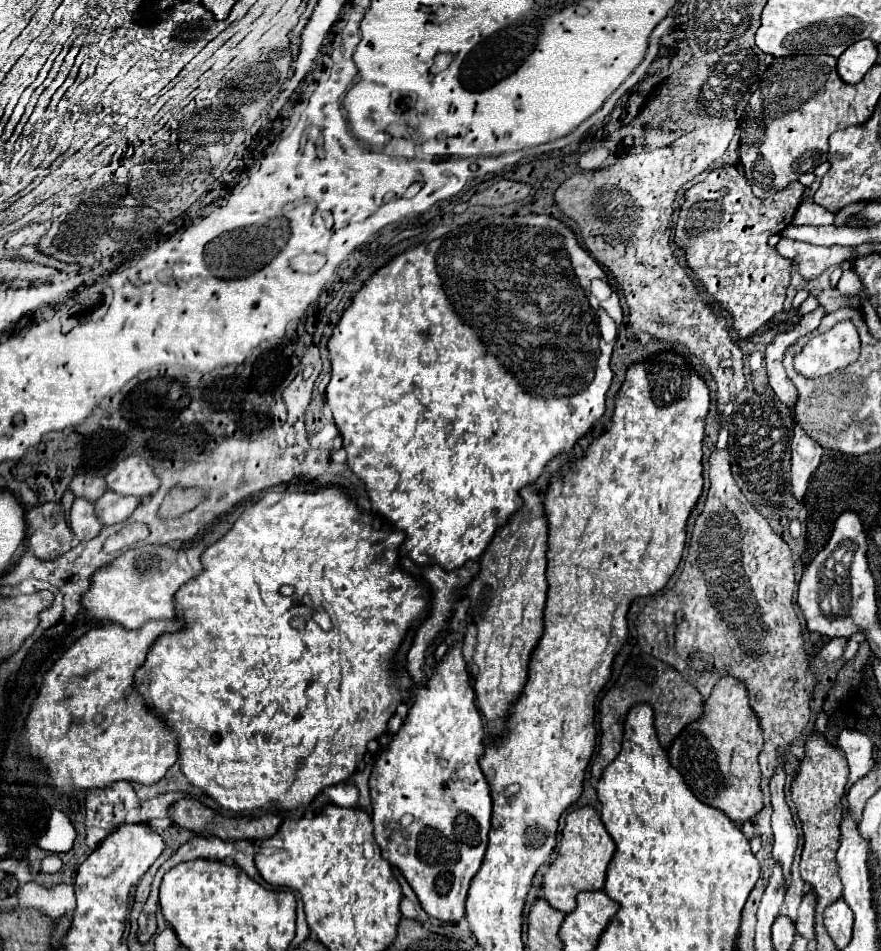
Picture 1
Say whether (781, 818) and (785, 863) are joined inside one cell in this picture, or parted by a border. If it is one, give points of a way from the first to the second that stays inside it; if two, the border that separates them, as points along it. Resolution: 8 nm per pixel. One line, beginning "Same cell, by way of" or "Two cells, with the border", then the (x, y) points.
Same cell, by way of (786, 841)

